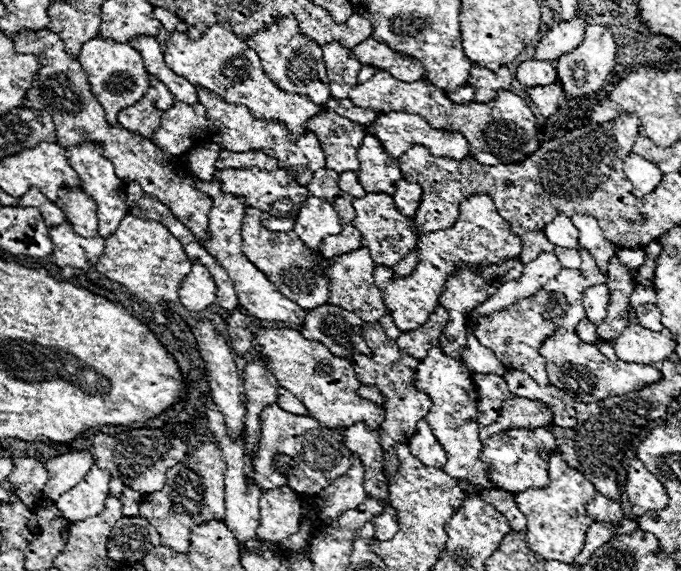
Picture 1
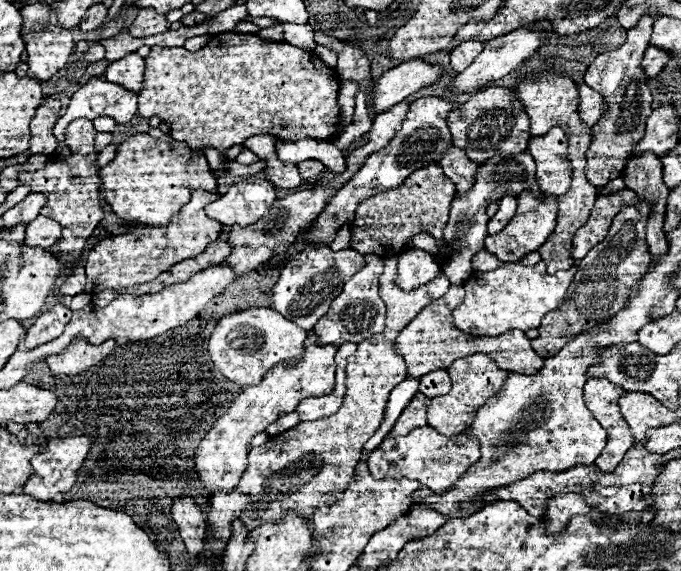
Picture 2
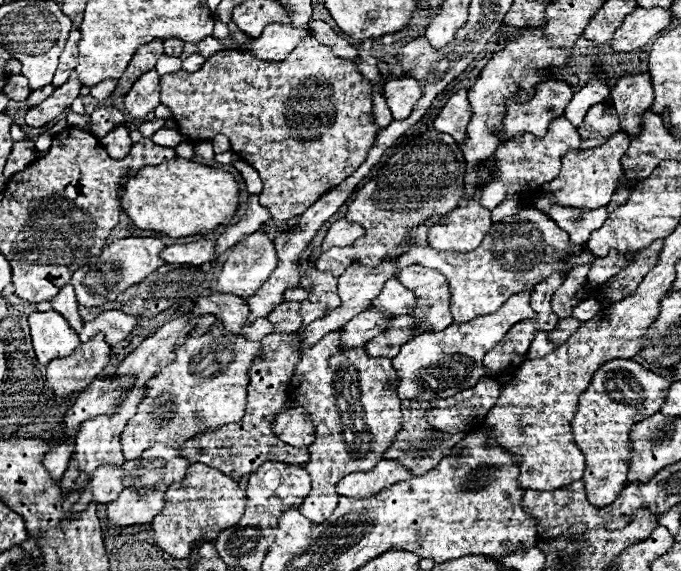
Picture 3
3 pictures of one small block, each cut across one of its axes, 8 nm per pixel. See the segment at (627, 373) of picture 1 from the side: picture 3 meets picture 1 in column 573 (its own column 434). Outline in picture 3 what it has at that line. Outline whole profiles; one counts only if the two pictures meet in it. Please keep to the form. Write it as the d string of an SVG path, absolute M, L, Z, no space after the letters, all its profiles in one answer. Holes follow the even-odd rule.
M530 290L528 292L518 292L512 294L500 310L478 316L470 322L456 324L452 322L448 328L438 330L438 332L426 332L416 336L414 340L406 342L398 356L392 358L392 364L398 372L400 384L398 384L398 396L402 400L432 400L432 398L448 398L452 394L458 394L460 390L466 390L474 386L480 378L488 376L486 368L482 364L482 358L492 346L504 338L504 334L510 330L510 326L536 318L536 312L530 308Z

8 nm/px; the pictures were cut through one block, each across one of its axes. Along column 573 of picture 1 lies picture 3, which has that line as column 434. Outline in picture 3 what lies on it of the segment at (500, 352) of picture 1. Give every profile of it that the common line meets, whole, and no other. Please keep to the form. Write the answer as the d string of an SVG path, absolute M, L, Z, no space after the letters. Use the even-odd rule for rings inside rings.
M412 264L400 272L398 280L416 294L416 306L408 316L418 318L420 324L412 328L412 334L420 330L442 330L453 322L448 282L440 272Z

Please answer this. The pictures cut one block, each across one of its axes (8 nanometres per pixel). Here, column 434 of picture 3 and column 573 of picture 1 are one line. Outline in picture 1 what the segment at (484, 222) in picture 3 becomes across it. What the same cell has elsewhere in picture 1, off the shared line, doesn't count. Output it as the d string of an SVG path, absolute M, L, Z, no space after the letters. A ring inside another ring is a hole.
M556 216L548 226L546 226L546 238L548 242L552 242L554 246L562 246L562 248L572 248L578 250L578 230L572 224L572 220L568 216Z

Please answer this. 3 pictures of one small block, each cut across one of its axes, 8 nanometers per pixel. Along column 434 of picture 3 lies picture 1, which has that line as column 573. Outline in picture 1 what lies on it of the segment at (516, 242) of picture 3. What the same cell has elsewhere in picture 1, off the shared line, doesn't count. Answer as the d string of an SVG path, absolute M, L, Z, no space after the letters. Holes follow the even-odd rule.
M554 248L554 254L560 258L560 266L562 266L562 268L576 270L576 268L582 264L578 250L568 250L568 248Z

